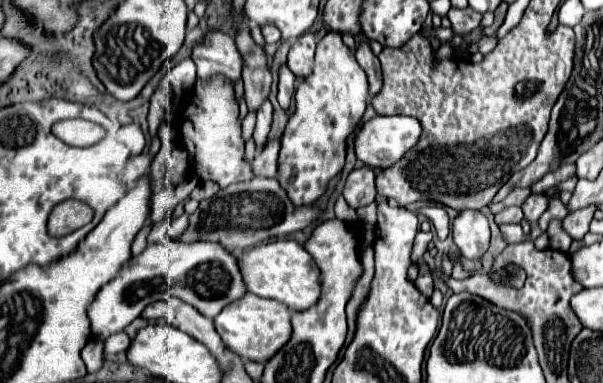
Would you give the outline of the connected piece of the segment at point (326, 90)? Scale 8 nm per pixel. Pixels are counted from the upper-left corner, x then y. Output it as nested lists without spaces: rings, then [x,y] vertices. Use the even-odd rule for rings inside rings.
[[[330,31],[322,41],[318,41],[316,47],[316,65],[312,75],[308,75],[294,93],[294,113],[288,119],[288,125],[282,135],[282,149],[278,155],[278,181],[280,187],[286,191],[292,205],[312,205],[318,201],[326,189],[328,181],[334,179],[342,169],[346,161],[346,147],[348,137],[354,133],[356,125],[360,123],[366,107],[368,107],[368,77],[364,75],[364,69],[358,65],[354,51],[350,51],[342,43],[342,35]]]

